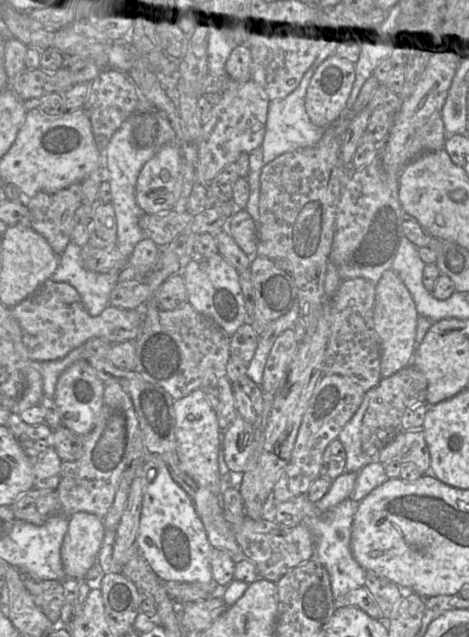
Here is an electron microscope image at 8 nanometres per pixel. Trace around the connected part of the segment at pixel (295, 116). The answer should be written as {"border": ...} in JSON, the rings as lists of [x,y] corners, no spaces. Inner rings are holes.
{"border":[[[336,29],[328,30],[327,37],[322,43],[316,59],[302,76],[297,88],[286,97],[269,103],[262,146],[249,153],[249,169],[247,176],[249,199],[245,210],[249,213],[255,223],[259,222],[260,175],[263,166],[284,153],[315,145],[324,134],[325,128],[317,127],[312,124],[306,113],[305,95],[310,79],[317,67],[324,60],[332,56],[332,52],[337,45],[335,42],[335,31]]]}

